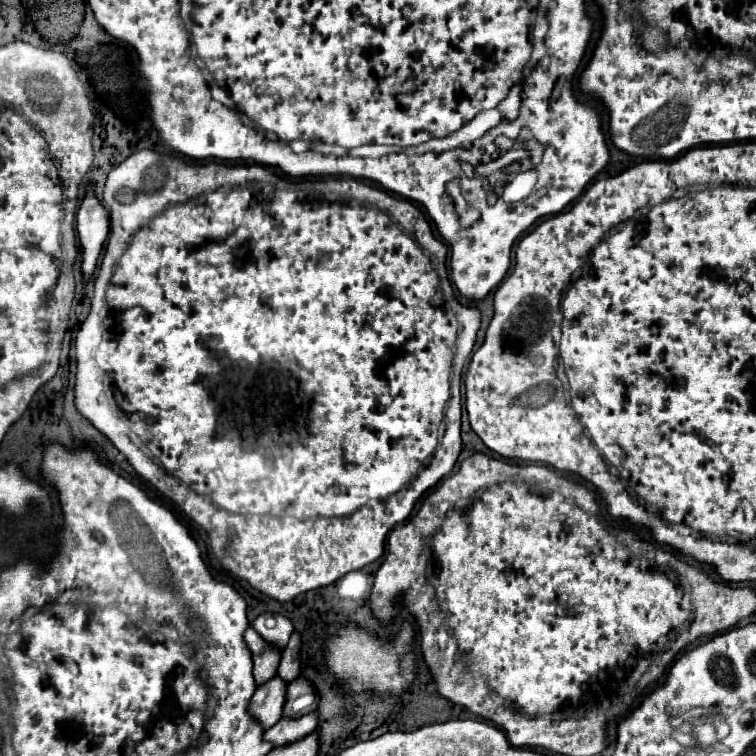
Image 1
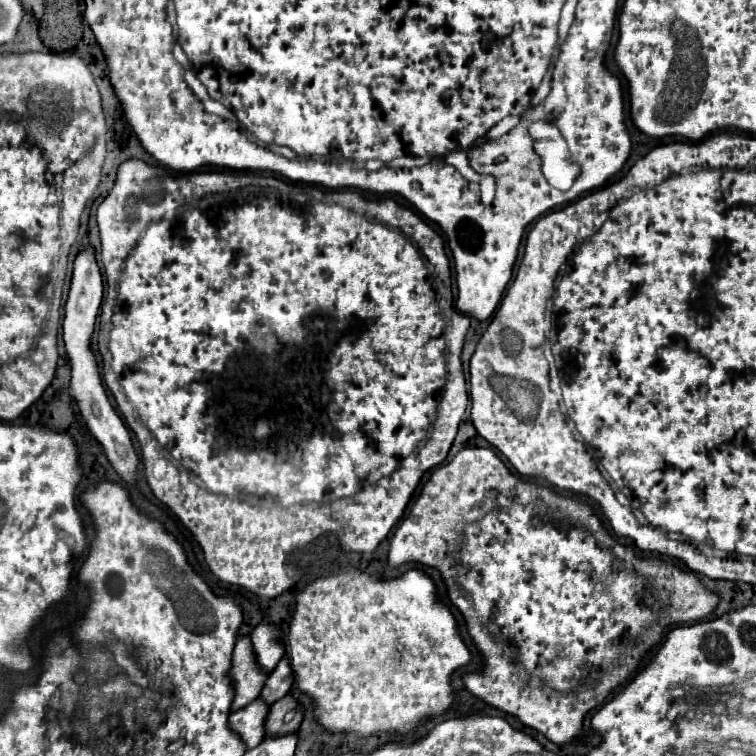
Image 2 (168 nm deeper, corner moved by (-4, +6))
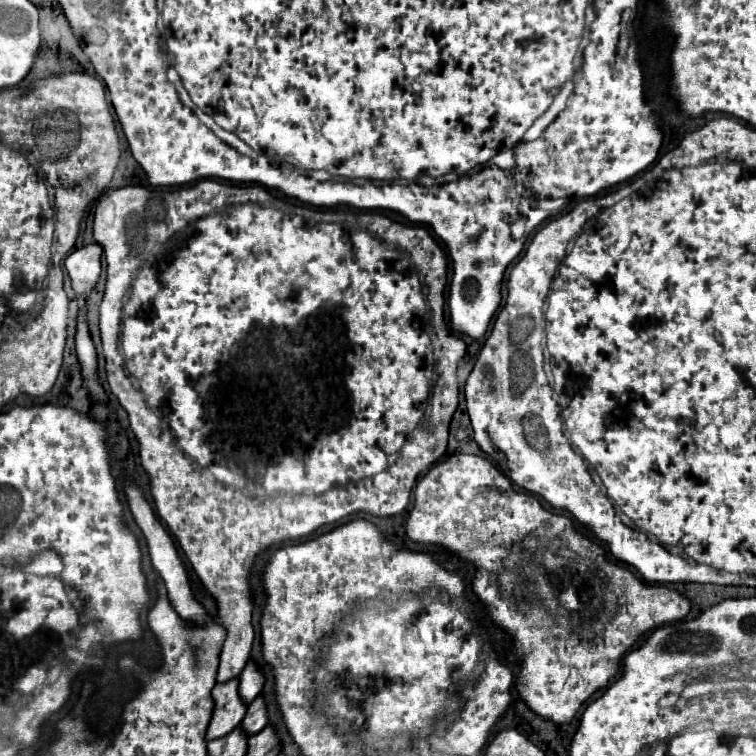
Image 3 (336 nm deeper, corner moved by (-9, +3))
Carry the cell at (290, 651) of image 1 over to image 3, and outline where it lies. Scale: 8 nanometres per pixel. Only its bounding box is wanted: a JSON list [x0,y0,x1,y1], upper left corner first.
[241,697,267,735]

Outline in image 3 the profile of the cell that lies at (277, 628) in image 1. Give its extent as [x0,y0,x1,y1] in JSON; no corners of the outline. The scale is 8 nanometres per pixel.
[239,663,265,705]

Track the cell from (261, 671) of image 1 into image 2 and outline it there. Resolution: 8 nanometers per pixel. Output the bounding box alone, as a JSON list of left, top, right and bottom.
[230,636,268,710]

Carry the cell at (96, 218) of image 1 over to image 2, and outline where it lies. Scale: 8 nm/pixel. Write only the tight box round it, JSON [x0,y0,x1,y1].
[62,244,138,482]

